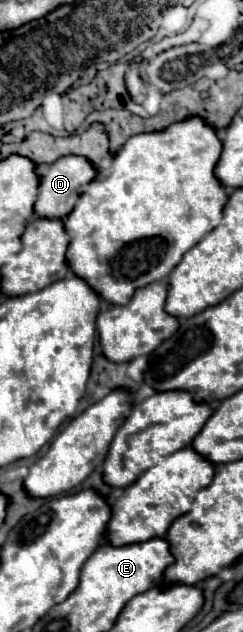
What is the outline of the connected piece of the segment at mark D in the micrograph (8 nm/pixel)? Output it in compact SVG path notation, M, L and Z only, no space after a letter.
M67 155L60 157L51 164L42 164L36 167L36 173L40 177L40 193L36 199L36 213L44 217L66 217L72 209L78 197L82 195L82 187L88 185L92 179L96 179L96 167L86 157Z

